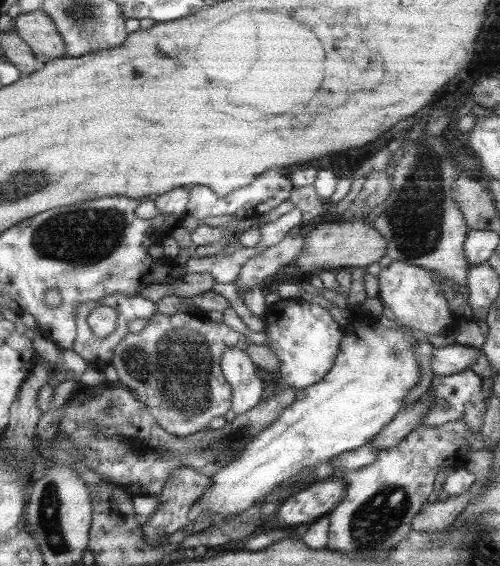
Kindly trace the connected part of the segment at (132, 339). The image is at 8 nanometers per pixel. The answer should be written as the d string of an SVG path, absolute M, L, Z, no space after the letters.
M161 309L148 320L140 334L129 334L120 341L112 364L116 365L118 379L147 404L160 427L176 437L186 437L206 428L212 419L224 416L231 409L231 387L221 370L222 353L231 348L246 352L249 339L224 322L210 320L207 313L200 316L186 311L167 314Z

